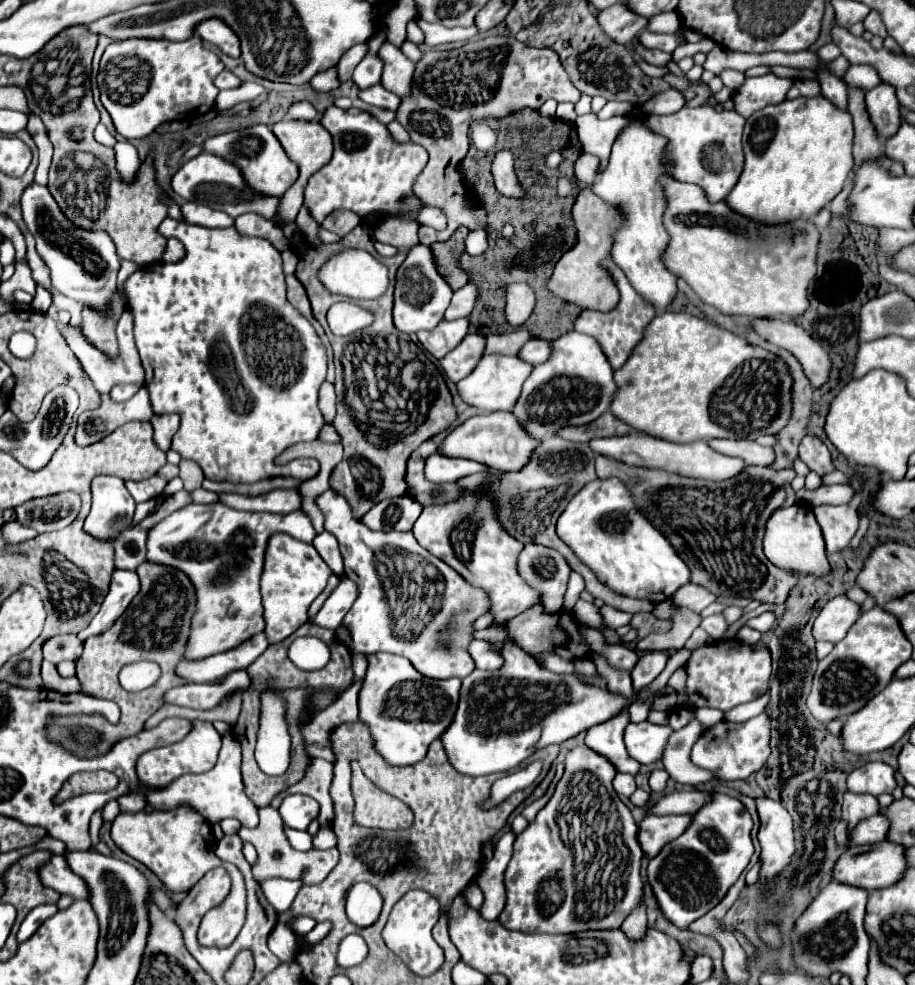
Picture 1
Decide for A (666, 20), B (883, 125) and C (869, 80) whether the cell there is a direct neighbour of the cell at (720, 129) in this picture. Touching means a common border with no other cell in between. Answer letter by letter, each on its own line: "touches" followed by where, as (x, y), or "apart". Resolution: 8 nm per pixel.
A: apart
B: apart
C: apart

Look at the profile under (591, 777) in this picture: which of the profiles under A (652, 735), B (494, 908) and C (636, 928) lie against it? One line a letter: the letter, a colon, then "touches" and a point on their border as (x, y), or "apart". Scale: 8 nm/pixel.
A: apart
B: touches (503, 878)
C: touches (629, 915)

